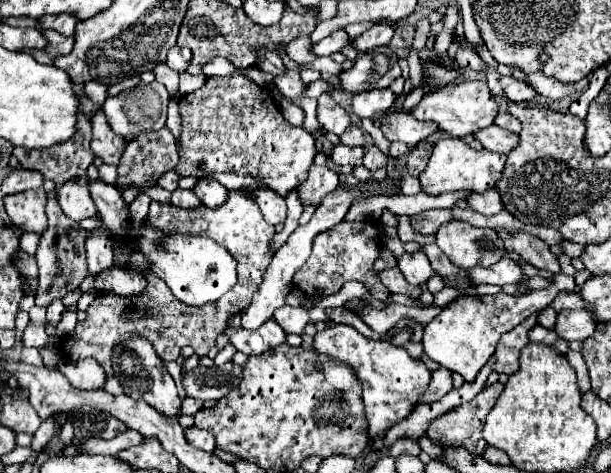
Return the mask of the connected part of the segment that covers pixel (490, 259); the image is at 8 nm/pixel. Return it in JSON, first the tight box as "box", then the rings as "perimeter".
{"box":[435,221,503,267],"perimeter":[[[449,221],[435,231],[435,243],[453,265],[491,267],[503,257],[503,241],[493,229],[477,229],[467,221]]]}

